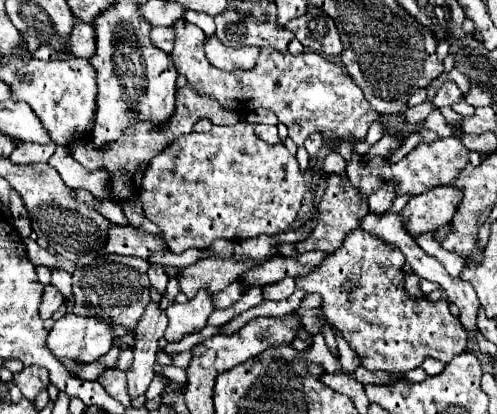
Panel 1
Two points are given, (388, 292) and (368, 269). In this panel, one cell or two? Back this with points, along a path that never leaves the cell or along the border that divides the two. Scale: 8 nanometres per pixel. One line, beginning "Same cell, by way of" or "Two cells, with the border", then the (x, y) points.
Same cell, by way of (380, 290)

